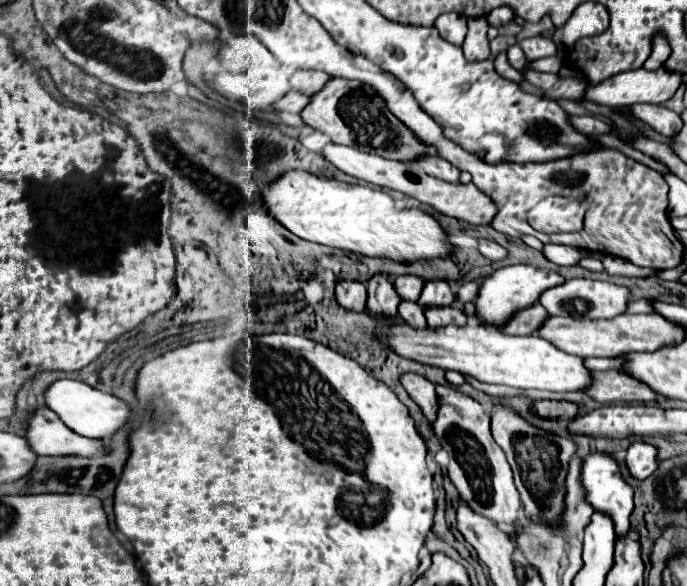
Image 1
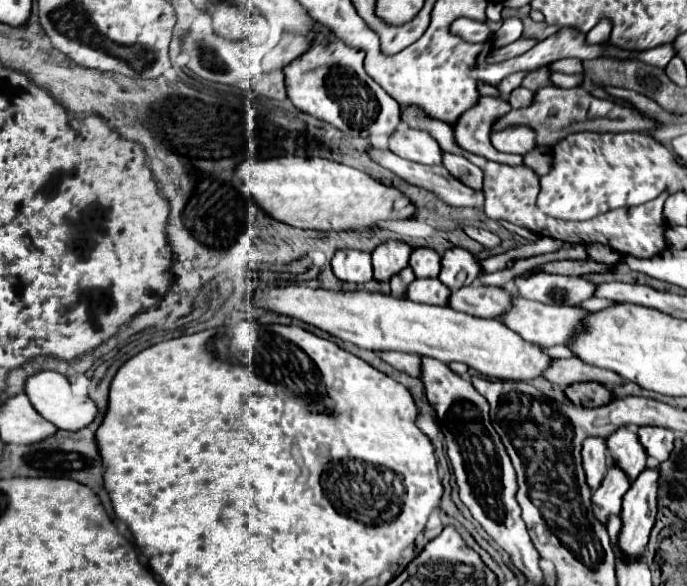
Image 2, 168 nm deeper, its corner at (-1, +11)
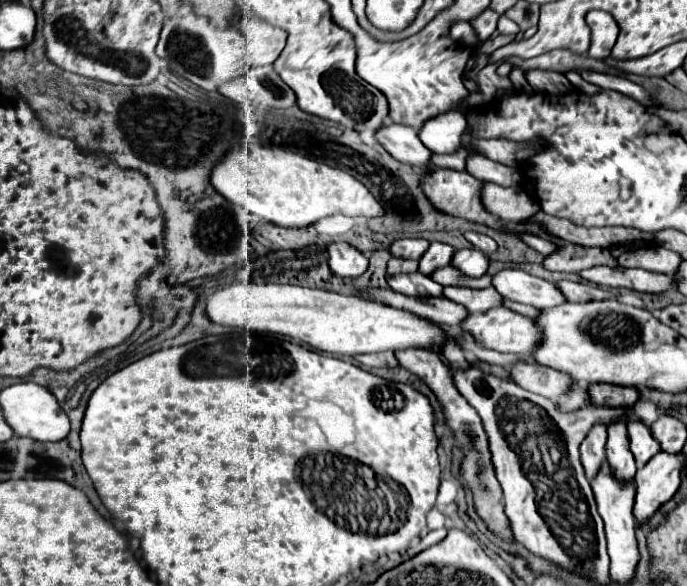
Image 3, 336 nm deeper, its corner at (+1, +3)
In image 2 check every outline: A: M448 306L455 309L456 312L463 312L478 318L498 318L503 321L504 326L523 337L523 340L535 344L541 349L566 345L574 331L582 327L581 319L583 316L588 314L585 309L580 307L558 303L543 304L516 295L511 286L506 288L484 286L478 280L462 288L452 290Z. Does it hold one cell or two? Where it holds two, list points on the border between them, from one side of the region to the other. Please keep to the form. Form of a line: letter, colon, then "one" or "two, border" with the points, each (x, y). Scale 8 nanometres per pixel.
A: two, border (515, 294), (510, 300), (510, 306), (502, 314), (501, 319)

